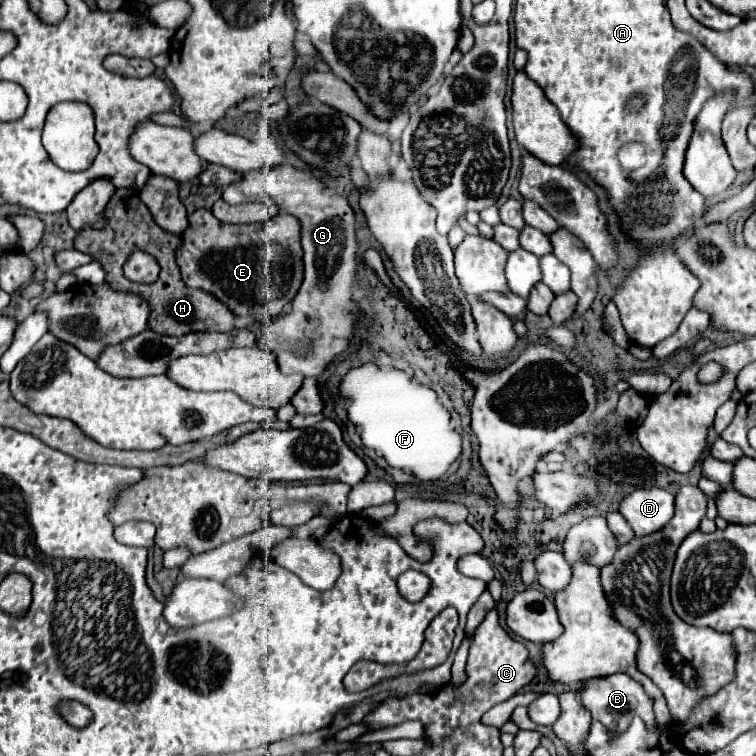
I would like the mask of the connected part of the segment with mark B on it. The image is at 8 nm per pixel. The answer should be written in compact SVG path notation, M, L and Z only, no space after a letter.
M614 674L614 676L606 676L606 678L592 678L582 682L582 690L580 692L580 700L582 704L590 710L592 718L602 722L606 728L614 730L614 732L624 732L634 716L640 716L646 726L654 728L656 726L656 718L654 718L654 700L642 690L640 682L634 682L634 678L630 678L628 674Z

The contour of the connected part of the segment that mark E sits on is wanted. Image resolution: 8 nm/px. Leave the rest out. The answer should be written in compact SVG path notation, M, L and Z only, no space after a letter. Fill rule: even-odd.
M196 210L188 220L190 226L182 234L182 246L176 252L176 262L186 286L214 294L238 318L272 318L294 300L302 284L300 222L294 216L282 214L262 224L230 226L218 222L208 210ZM272 300L276 300L274 314L270 312Z

